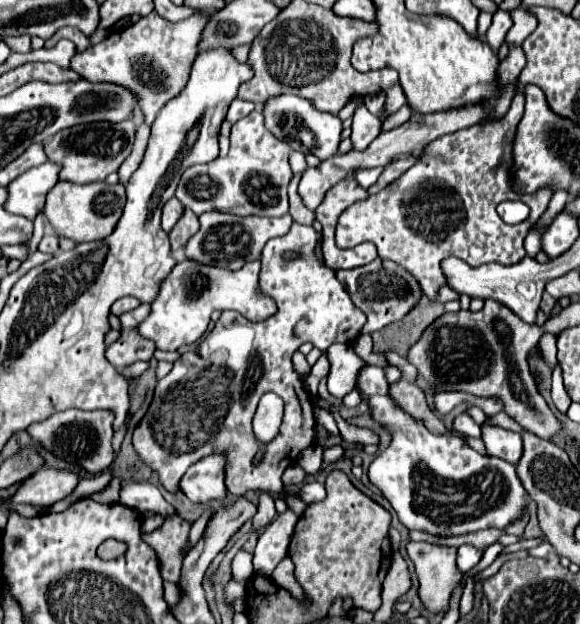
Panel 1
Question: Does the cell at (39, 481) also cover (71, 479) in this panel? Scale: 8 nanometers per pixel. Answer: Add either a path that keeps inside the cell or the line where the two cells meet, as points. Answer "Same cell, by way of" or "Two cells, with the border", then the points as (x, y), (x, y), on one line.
Same cell, by way of (55, 480)

